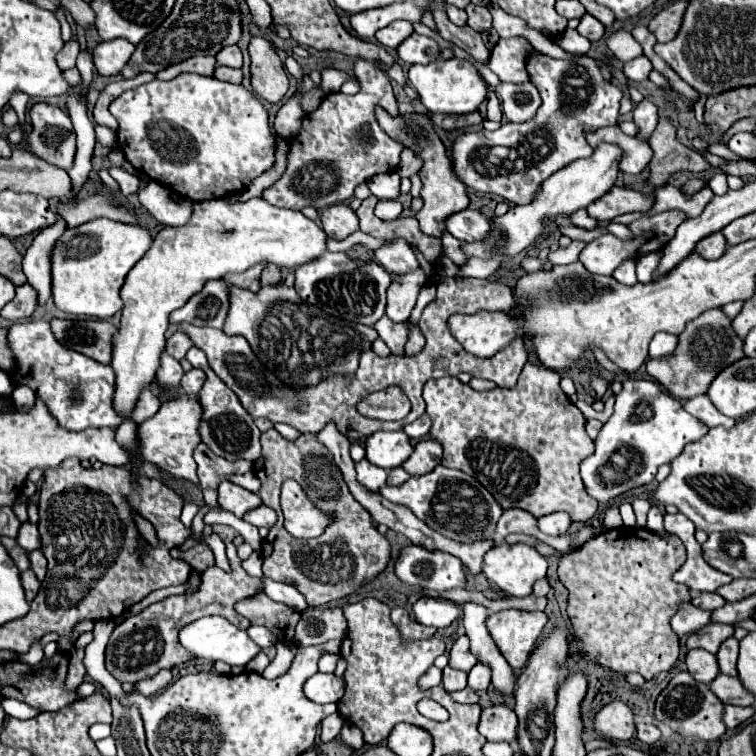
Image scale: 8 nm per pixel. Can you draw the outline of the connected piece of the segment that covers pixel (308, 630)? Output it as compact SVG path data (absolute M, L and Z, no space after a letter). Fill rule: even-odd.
M306 608L296 626L298 646L324 644L328 640L342 640L348 632L348 620L342 608Z

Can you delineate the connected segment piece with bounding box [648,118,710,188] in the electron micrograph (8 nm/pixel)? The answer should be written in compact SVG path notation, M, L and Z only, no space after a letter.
M660 118L648 144L654 150L654 156L648 164L650 168L648 184L652 184L654 188L668 184L668 180L680 170L708 170L710 168L710 164L698 152L680 144L680 140L676 138L676 128L666 118Z

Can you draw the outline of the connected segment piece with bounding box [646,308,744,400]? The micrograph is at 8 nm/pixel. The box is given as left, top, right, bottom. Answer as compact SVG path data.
M720 308L706 310L700 314L686 330L680 334L680 344L674 354L658 360L648 360L648 374L660 382L674 398L678 400L688 400L698 394L706 392L706 386L714 380L714 374L722 370L722 366L730 366L730 362L736 362L742 358L742 340L734 334L730 318L722 314Z

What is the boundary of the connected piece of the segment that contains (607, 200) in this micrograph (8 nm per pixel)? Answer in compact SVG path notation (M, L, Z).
M614 186L602 198L594 200L586 210L592 218L596 218L600 222L610 222L612 218L626 214L626 212L646 212L646 210L650 210L652 202L654 202L654 198L650 198L646 194Z

